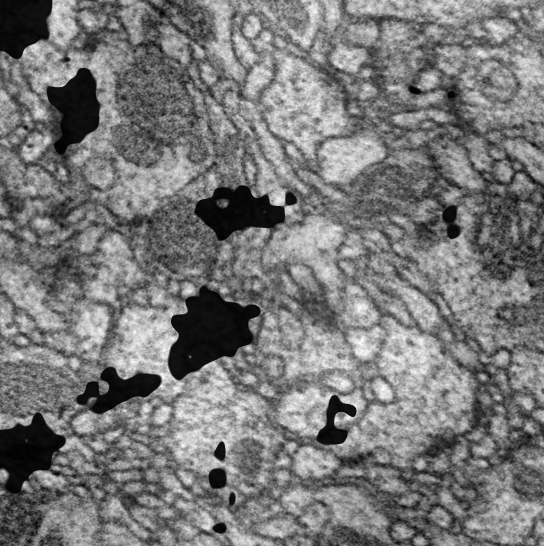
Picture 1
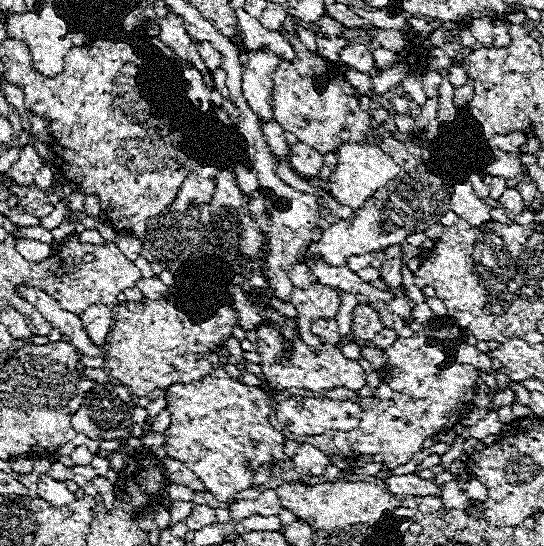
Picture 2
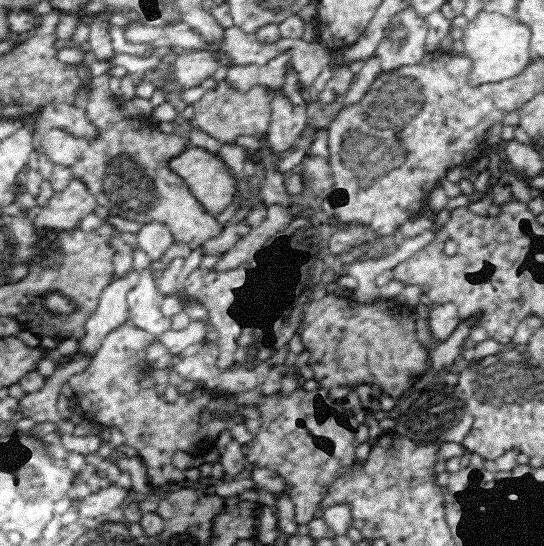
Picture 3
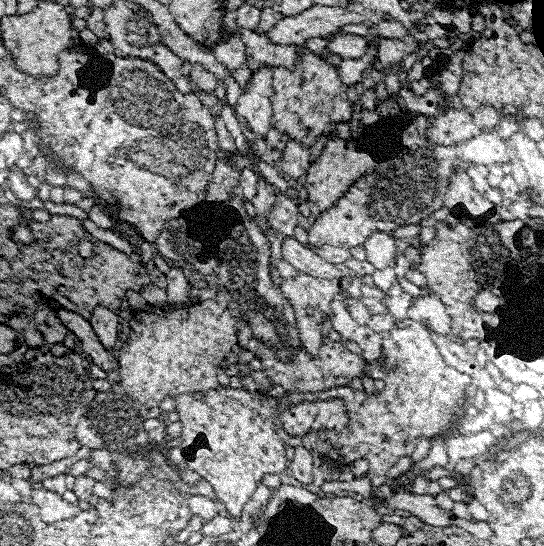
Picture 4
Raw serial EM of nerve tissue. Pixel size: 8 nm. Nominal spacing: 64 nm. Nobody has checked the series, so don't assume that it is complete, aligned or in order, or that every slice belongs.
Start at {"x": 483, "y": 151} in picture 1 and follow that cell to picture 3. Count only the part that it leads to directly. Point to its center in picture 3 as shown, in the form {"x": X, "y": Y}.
{"x": 61, "y": 177}

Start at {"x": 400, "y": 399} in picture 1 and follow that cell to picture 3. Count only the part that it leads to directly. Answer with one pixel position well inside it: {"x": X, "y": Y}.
{"x": 117, "y": 391}

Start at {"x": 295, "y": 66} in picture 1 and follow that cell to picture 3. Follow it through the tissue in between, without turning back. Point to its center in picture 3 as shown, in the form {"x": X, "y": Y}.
{"x": 224, "y": 114}

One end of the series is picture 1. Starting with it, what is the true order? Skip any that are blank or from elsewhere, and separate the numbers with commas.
1, 2, 4, 3

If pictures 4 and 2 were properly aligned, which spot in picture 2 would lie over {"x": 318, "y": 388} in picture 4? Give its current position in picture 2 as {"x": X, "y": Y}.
{"x": 322, "y": 393}

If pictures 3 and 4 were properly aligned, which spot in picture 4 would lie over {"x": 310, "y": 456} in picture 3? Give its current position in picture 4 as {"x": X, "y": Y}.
{"x": 231, "y": 456}

